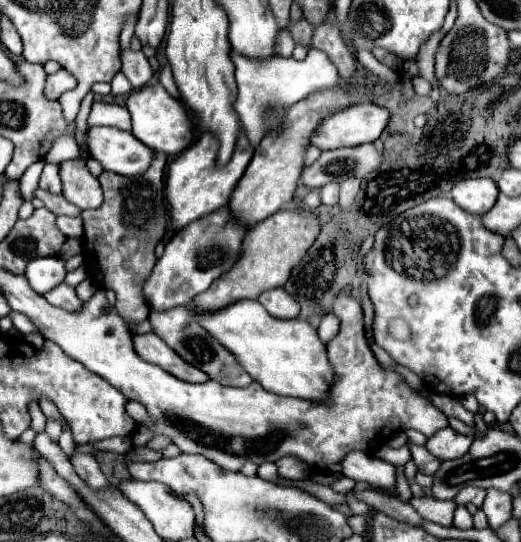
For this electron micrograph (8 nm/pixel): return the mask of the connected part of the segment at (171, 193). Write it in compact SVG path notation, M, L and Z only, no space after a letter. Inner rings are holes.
M243 130L243 138L239 138L235 152L233 152L231 160L227 162L227 166L215 166L217 150L219 150L219 142L215 142L215 138L211 138L211 134L201 134L197 144L183 150L183 154L175 162L171 162L169 172L167 172L167 200L171 204L171 228L173 230L179 230L179 228L191 224L193 220L203 218L205 214L209 214L221 206L227 206L231 192L235 190L237 182L243 178L243 172L249 166L253 152L255 152L251 142L247 140L245 130Z

